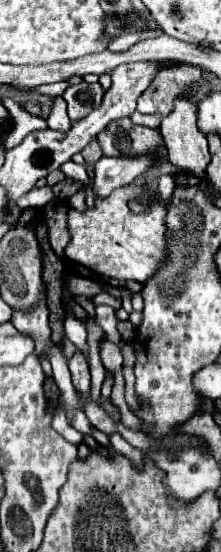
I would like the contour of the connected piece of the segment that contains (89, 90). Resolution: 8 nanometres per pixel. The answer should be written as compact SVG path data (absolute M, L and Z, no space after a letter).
M78 84L78 86L70 86L64 92L64 100L68 104L68 116L70 120L80 120L86 118L86 114L90 114L90 110L94 110L94 106L98 106L98 102L102 102L102 86L100 84Z

